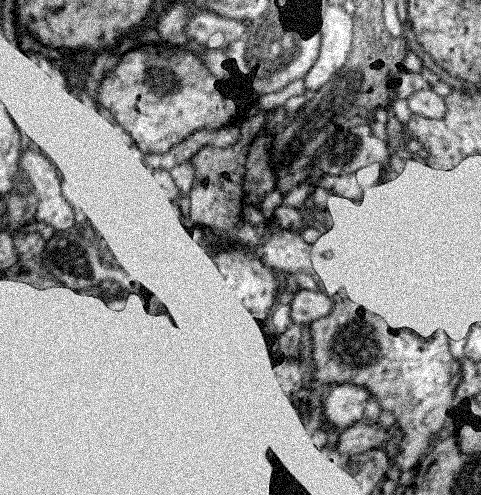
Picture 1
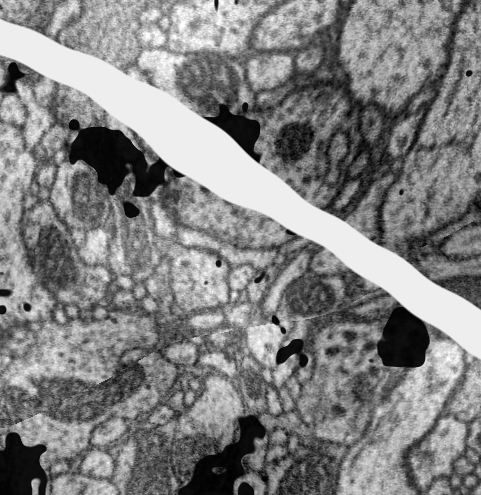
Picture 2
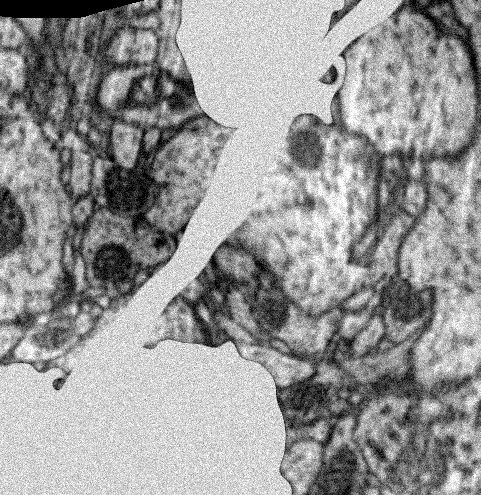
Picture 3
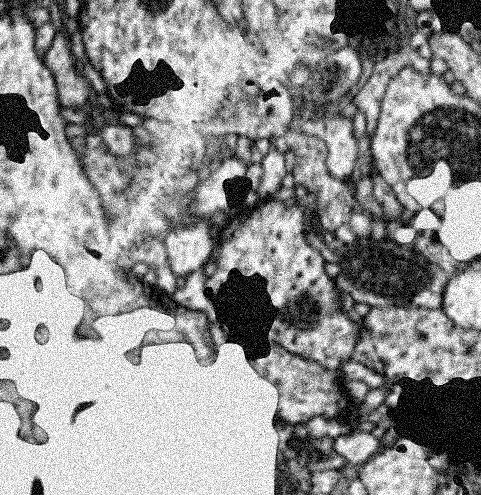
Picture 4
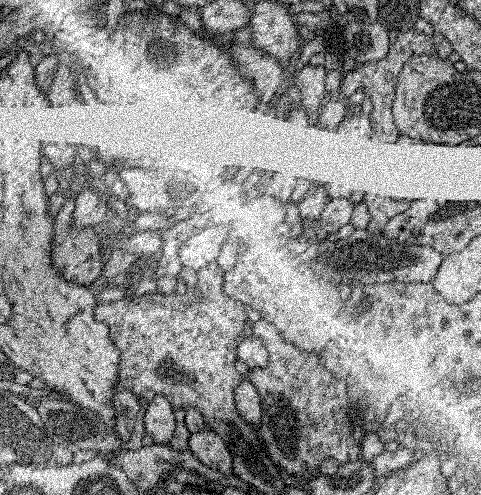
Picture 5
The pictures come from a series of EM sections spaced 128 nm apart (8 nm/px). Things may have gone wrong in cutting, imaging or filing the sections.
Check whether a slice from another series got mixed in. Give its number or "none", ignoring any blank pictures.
none

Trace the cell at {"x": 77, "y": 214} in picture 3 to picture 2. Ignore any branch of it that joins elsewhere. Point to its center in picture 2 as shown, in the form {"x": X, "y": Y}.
{"x": 46, "y": 176}

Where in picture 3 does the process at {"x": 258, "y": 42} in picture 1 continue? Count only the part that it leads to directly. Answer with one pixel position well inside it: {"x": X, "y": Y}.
{"x": 143, "y": 95}

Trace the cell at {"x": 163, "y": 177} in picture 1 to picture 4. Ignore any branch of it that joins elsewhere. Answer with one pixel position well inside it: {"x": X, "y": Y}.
{"x": 100, "y": 166}

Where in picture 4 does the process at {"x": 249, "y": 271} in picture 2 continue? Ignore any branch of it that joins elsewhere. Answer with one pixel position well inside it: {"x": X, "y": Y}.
{"x": 115, "y": 135}

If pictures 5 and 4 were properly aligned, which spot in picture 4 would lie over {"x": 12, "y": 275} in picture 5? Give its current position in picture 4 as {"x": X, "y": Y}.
{"x": 30, "y": 179}

